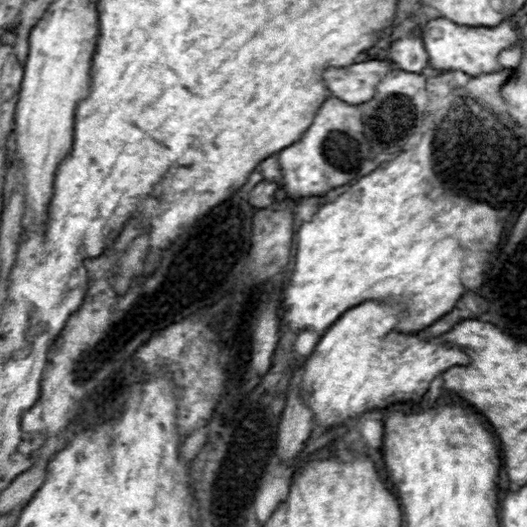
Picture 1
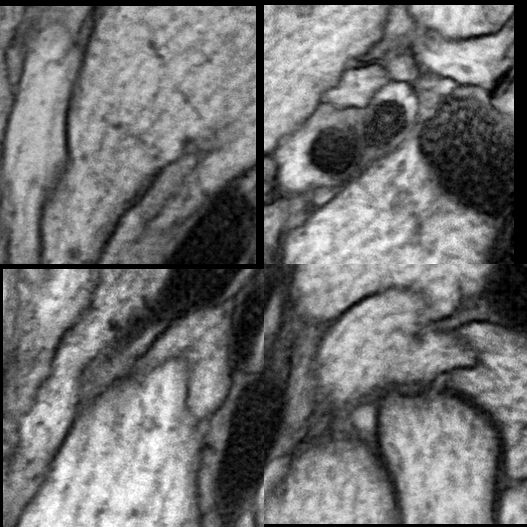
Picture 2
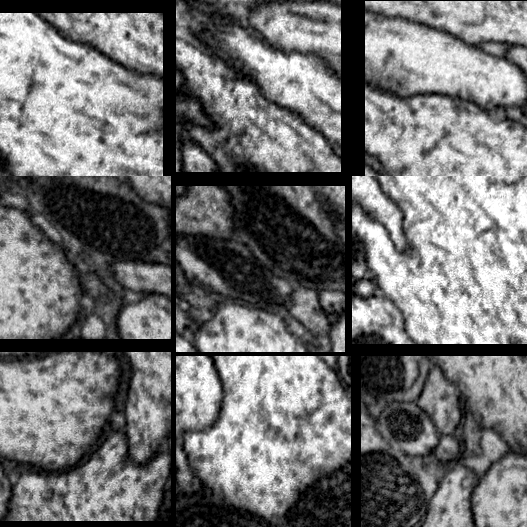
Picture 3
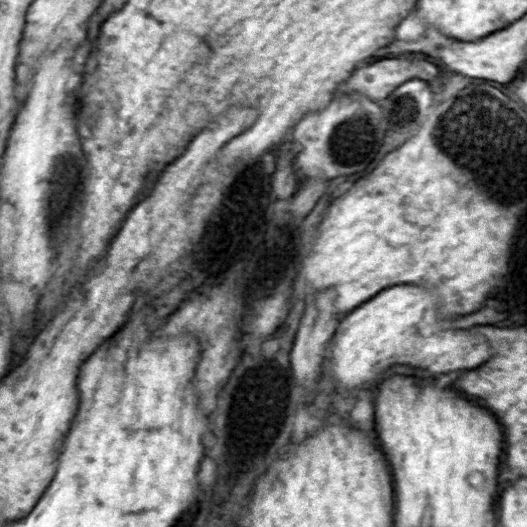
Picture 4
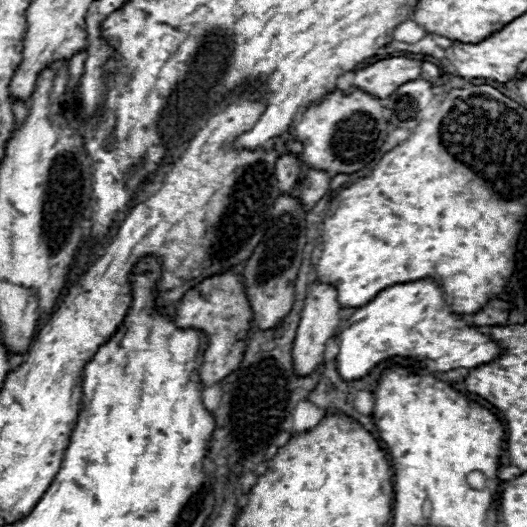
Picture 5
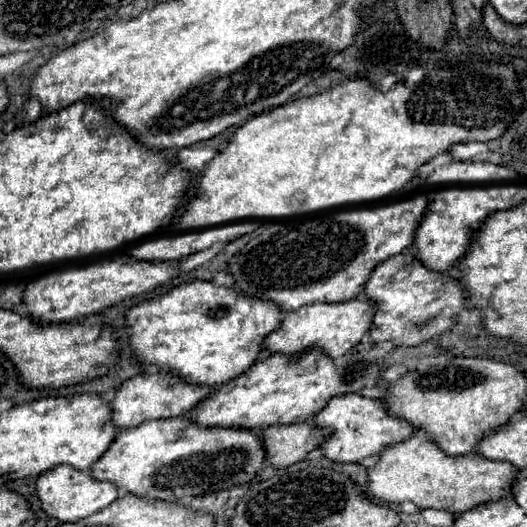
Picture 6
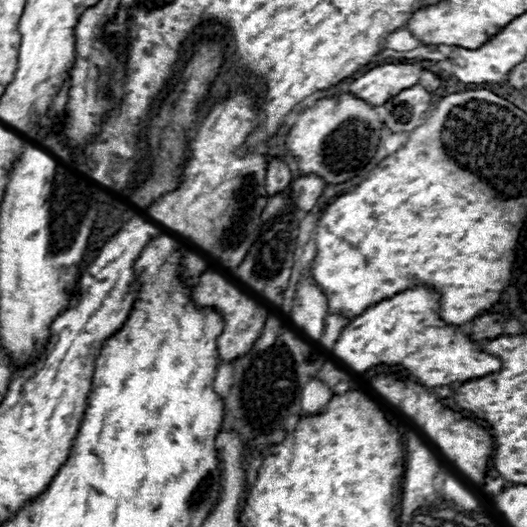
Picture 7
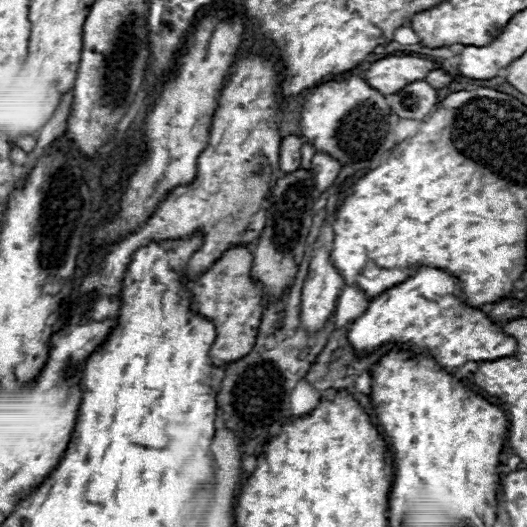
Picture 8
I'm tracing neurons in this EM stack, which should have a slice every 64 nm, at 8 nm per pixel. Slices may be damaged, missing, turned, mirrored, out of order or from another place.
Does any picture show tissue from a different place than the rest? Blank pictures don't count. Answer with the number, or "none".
6

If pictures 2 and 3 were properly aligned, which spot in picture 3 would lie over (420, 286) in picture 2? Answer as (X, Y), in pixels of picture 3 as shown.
(218, 419)

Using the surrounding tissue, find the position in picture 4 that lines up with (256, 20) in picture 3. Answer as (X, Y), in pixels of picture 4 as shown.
(26, 290)

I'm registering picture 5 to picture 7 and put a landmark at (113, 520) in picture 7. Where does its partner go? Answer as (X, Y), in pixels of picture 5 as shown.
(107, 526)

